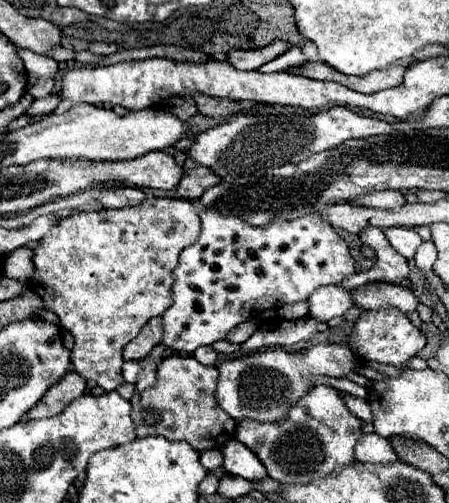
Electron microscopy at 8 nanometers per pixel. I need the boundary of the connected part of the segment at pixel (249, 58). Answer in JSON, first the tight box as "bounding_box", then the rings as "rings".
{"bounding_box":[228,40,290,70],"rings":[[[276,40],[276,42],[272,42],[264,48],[256,48],[256,50],[232,50],[232,52],[228,52],[228,62],[236,70],[258,70],[262,64],[284,54],[288,48],[290,48],[288,42]]]}

